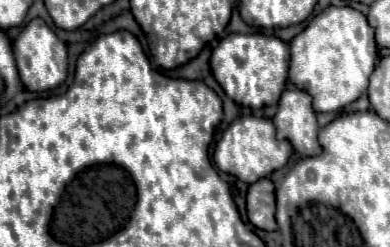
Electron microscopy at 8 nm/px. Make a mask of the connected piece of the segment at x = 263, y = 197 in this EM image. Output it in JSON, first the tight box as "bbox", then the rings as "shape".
{"bbox":[247,179,275,231],"shape":[[[269,179],[253,183],[247,191],[247,219],[265,231],[275,231],[275,187]]]}

